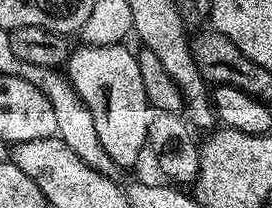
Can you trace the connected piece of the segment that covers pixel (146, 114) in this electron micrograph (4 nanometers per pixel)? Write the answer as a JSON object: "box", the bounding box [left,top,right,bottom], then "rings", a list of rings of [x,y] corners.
{"box":[66,43,154,167],"rings":[[[121,43],[119,45],[85,45],[81,44],[80,49],[73,48],[70,56],[66,62],[66,76],[71,81],[73,88],[76,89],[77,94],[80,96],[80,101],[89,109],[90,115],[94,117],[95,130],[98,131],[98,138],[102,141],[102,147],[106,149],[106,154],[114,159],[114,163],[121,167],[132,165],[140,157],[140,152],[145,152],[148,143],[148,128],[154,116],[154,110],[149,105],[146,99],[146,87],[142,87],[142,74],[138,71],[138,63],[136,62],[135,52],[127,44]]]}

